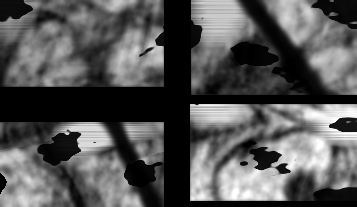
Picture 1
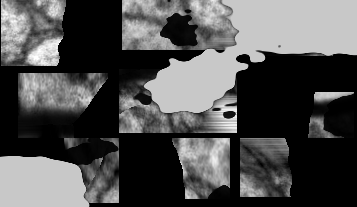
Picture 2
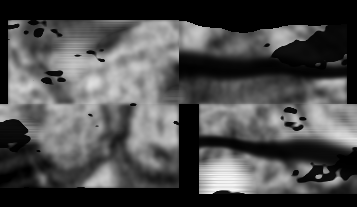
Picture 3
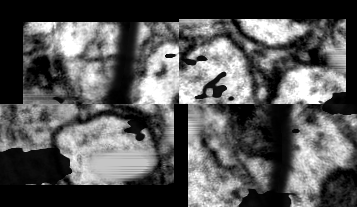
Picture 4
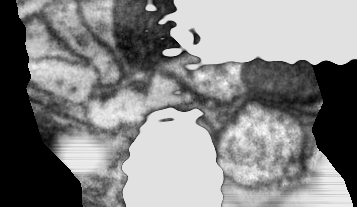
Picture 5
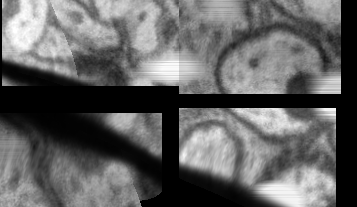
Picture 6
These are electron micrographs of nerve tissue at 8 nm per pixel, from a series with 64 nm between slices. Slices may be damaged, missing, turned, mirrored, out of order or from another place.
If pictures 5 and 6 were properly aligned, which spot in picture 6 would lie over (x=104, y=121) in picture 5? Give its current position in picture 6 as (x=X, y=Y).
(x=157, y=16)

